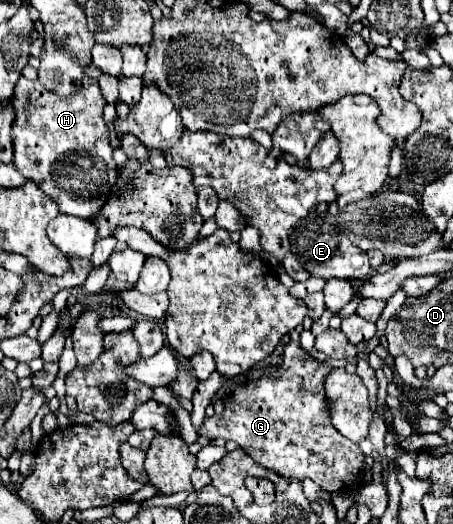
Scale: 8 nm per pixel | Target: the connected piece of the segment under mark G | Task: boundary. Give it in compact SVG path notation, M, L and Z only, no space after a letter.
M288 343L284 349L282 365L274 377L254 379L244 383L232 393L232 401L226 403L224 413L206 417L204 425L198 429L200 435L210 439L224 437L226 441L236 441L256 463L274 469L278 475L294 477L298 481L310 477L324 491L340 491L350 489L364 471L364 453L360 447L346 437L342 437L330 423L330 411L324 399L324 377L330 373L330 367L320 367L318 361L308 357L298 343Z

